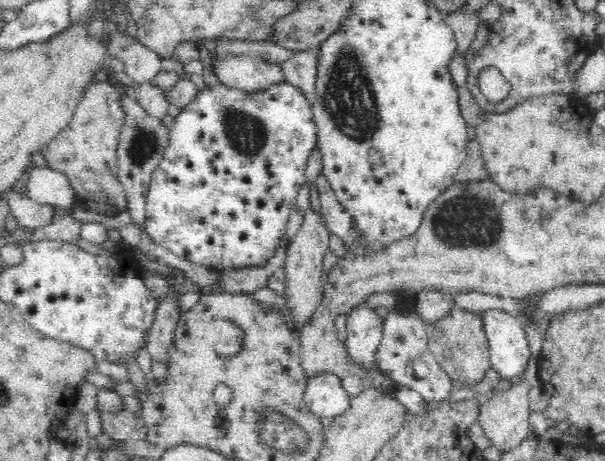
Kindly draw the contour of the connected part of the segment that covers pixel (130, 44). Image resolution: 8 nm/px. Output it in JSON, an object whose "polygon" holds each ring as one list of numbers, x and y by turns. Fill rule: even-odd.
{"polygon":[[100,18,90,25,90,35,109,35,107,47,110,56,123,62,124,72,132,77,137,85,150,82,160,71,176,71,179,62,176,58,160,60,160,56,154,51,145,48,138,40,130,36,126,31,120,32,117,23,105,23]]}

